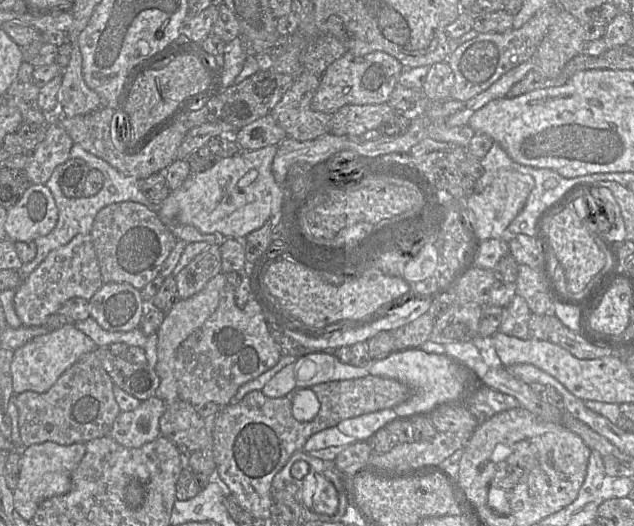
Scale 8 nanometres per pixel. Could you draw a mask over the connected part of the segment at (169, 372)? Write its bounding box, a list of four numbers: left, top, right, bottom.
[154,272,225,403]

